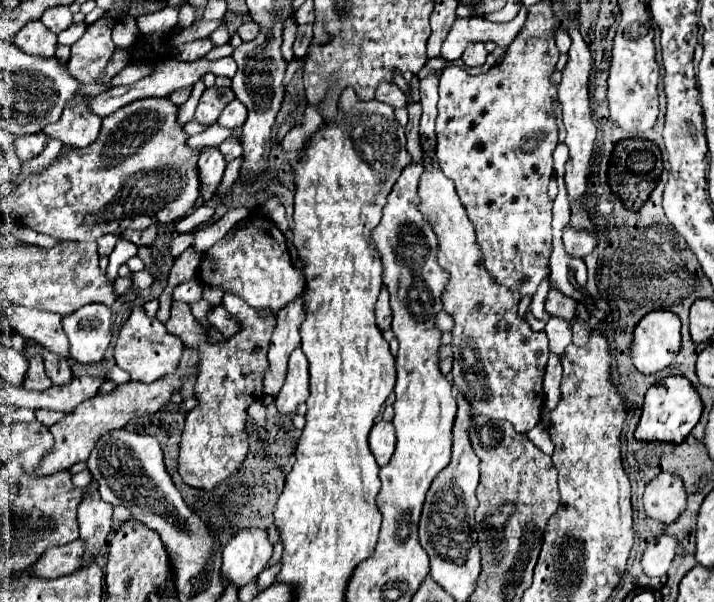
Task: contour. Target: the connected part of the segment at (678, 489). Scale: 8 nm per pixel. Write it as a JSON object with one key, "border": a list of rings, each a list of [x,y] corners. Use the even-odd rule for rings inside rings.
{"border":[[[659,474],[645,486],[643,506],[649,518],[655,518],[663,524],[673,524],[681,512],[685,512],[685,488],[683,480],[677,474]]]}

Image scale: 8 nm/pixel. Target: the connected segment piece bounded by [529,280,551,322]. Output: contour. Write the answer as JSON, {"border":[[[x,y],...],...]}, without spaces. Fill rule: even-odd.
{"border":[[[544,280],[538,291],[533,296],[529,309],[532,314],[539,320],[547,322],[551,316],[545,311],[545,299],[549,290],[549,281]]]}

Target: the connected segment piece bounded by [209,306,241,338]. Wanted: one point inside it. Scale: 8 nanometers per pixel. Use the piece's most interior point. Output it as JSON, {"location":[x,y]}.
{"location":[218,317]}

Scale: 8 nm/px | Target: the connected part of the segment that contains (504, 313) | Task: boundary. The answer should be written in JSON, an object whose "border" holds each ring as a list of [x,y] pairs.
{"border":[[[433,158],[431,164],[425,164],[425,174],[421,176],[419,184],[419,196],[421,196],[419,208],[423,216],[433,224],[435,234],[439,238],[439,254],[437,254],[439,266],[451,276],[447,290],[443,294],[443,304],[445,310],[455,320],[453,342],[451,342],[455,354],[453,372],[451,372],[453,384],[469,400],[473,412],[497,420],[507,420],[513,424],[517,432],[527,434],[533,426],[539,424],[543,410],[543,376],[549,358],[547,334],[543,330],[531,330],[531,326],[517,314],[521,296],[517,296],[517,292],[509,292],[509,288],[501,288],[501,284],[497,284],[493,276],[489,276],[489,272],[485,272],[485,266],[481,264],[481,248],[477,248],[475,240],[473,222],[465,216],[465,208],[455,192],[455,186],[441,172],[437,158]]]}

